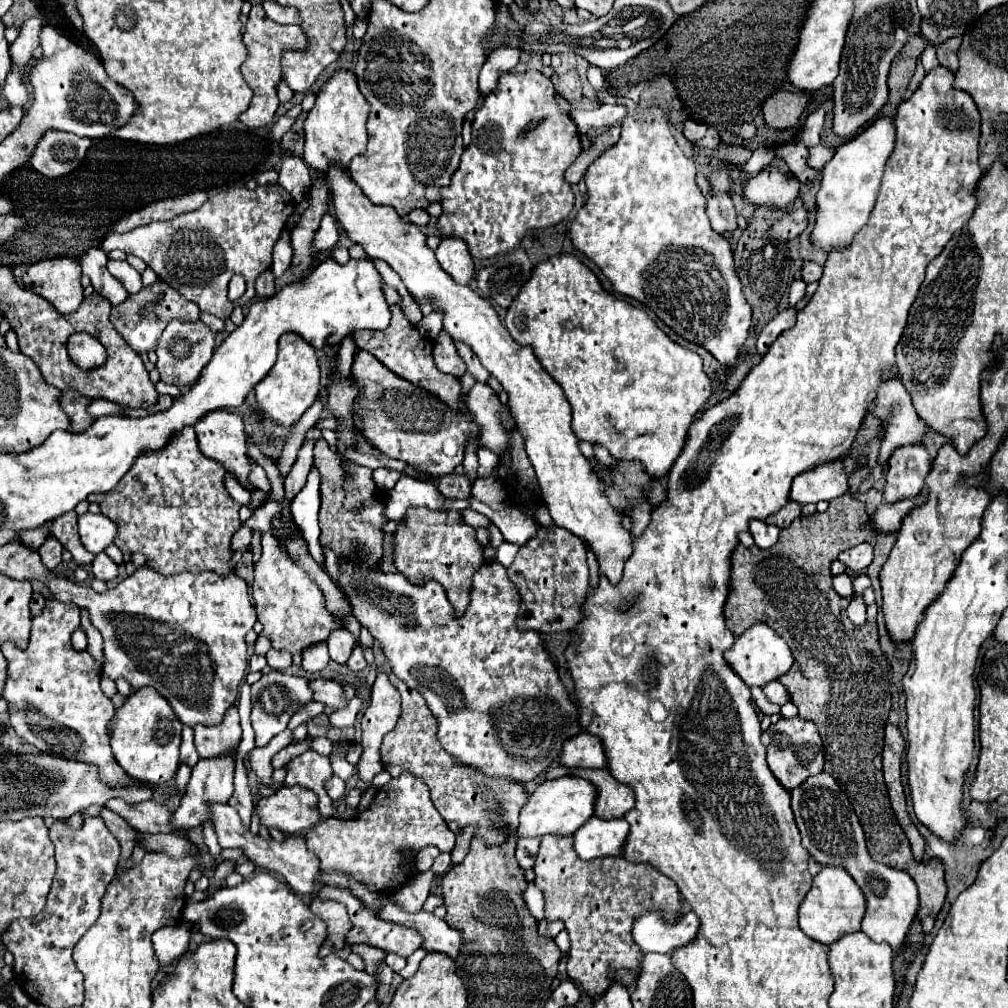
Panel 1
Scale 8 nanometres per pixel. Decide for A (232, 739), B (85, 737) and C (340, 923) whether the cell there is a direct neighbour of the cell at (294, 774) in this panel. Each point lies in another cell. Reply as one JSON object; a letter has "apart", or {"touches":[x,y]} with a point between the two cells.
{"A":"apart","B":"apart","C":"apart"}

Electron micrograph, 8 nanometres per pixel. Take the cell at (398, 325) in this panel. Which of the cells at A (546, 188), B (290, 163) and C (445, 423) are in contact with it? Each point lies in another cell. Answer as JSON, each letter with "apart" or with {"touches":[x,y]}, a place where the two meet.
{"A":"apart","B":"apart","C":{"touches":[407,380]}}

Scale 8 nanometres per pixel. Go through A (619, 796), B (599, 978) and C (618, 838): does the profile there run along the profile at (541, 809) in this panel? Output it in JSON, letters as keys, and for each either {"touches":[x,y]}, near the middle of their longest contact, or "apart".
{"A":{"touches":[590,784]},"B":{"touches":[556,837]},"C":{"touches":[581,823]}}

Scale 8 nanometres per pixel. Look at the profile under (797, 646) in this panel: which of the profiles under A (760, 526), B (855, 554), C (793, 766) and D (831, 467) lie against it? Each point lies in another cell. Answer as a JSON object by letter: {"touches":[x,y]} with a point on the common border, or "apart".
{"A":{"touches":[771,546]},"B":{"touches":[853,546]},"C":{"touches":[819,735]},"D":{"touches":[839,496]}}

